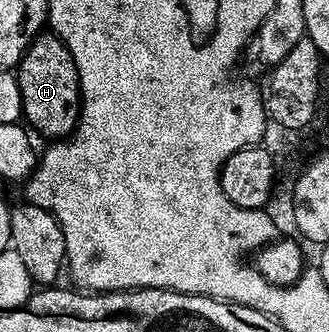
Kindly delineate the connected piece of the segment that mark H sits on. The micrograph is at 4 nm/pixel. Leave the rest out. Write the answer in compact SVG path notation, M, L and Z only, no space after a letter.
M53 31L39 33L28 47L28 51L24 51L20 63L16 66L16 76L20 83L25 124L35 134L38 132L46 137L54 137L50 139L69 137L78 126L78 113L82 109L82 92L78 90L76 63L62 38Z

